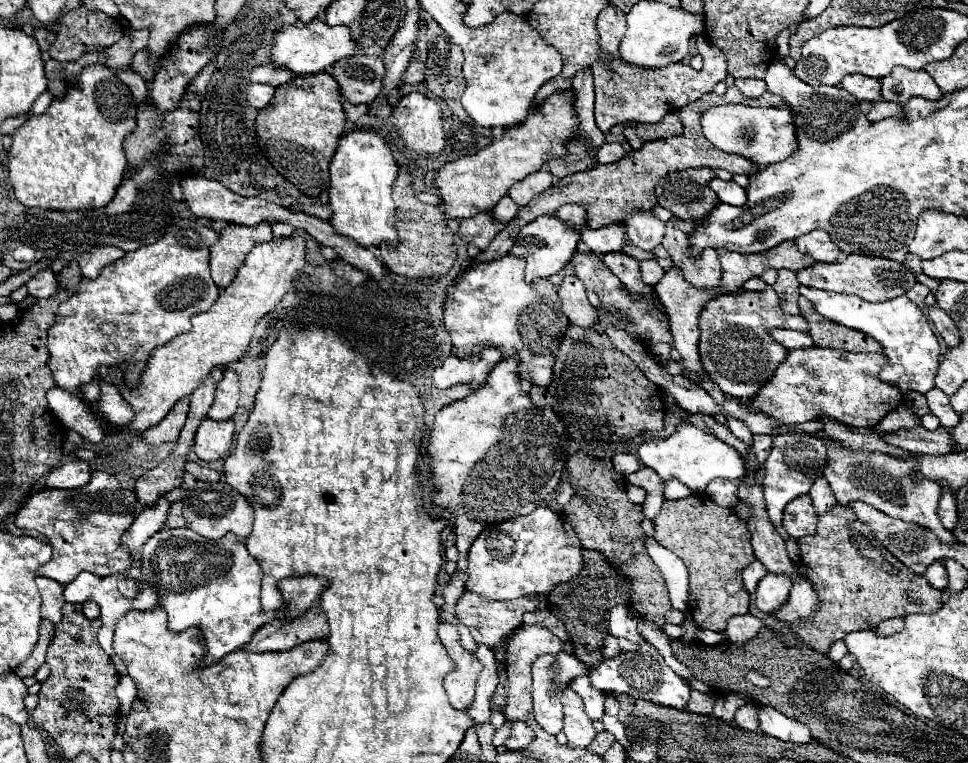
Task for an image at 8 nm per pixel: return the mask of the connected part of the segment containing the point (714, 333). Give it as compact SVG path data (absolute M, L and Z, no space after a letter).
M771 286L761 292L721 294L709 300L699 316L699 328L699 354L707 376L723 394L737 400L751 400L787 356L787 348L781 348L781 344L769 336L769 328L795 328L807 332L805 318L785 314L781 310L779 296Z

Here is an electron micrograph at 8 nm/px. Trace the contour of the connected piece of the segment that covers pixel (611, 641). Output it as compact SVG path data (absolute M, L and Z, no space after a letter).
M607 636L607 638L603 640L603 648L601 648L603 660L615 658L617 654L621 654L621 648L619 648L619 644L617 644L617 638L615 638L615 636Z

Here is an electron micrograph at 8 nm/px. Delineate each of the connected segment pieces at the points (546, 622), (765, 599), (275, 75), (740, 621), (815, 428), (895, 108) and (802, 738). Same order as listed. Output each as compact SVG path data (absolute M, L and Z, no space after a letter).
M547 608L543 610L535 610L535 612L527 612L525 618L523 618L525 624L537 624L537 626L543 626L547 630L551 630L555 636L559 636L561 640L570 640L570 635L565 632L565 626L557 620L557 616L553 616Z
M767 574L761 578L757 592L753 594L753 604L765 612L765 614L775 614L789 598L793 586L793 576L789 574Z
M265 64L265 66L255 66L251 72L251 82L261 82L261 84L273 84L275 88L281 84L287 84L291 78L295 78L297 74L291 72L289 68L281 68L281 66L273 66L273 64Z
M743 614L743 616L733 616L727 624L727 638L733 640L735 644L745 644L747 640L751 640L759 630L763 628L761 618L753 616L753 614Z
M814 420L795 426L782 424L781 427L775 431L774 435L783 434L787 431L793 431L797 433L805 432L808 434L823 432L823 423L821 420Z
M885 100L861 102L859 108L867 116L869 122L879 122L879 120L885 120L885 118L897 118L897 120L905 118L905 110L897 102L885 102Z
M759 706L759 728L763 734L783 742L793 742L793 744L813 742L813 736L805 724L783 716L771 706Z

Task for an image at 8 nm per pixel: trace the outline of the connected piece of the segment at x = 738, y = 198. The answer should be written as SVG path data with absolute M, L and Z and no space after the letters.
M713 178L713 180L709 182L709 188L719 196L721 202L731 204L731 206L743 206L745 200L747 200L745 190L743 190L739 184L735 184L733 180L731 180L731 182L725 182L725 180Z

